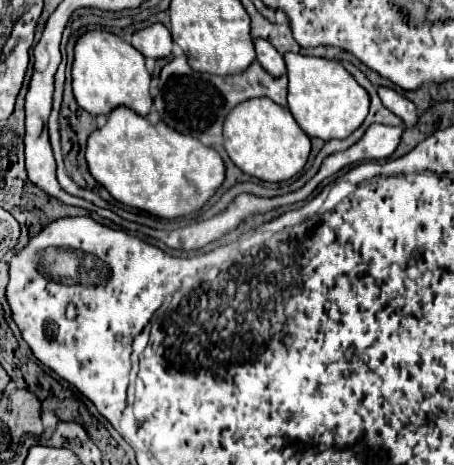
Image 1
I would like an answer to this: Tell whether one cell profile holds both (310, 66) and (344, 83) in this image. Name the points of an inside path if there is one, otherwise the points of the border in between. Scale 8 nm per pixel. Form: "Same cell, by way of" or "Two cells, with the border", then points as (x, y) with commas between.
Same cell, by way of (327, 76)

